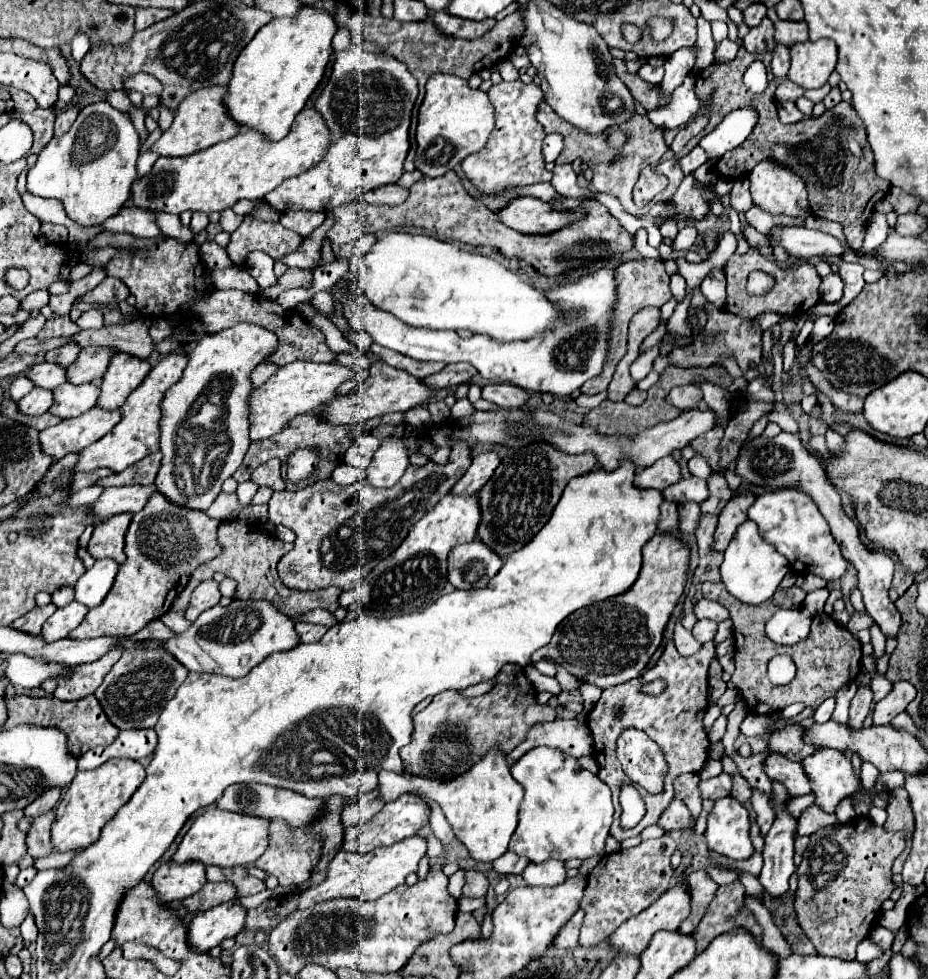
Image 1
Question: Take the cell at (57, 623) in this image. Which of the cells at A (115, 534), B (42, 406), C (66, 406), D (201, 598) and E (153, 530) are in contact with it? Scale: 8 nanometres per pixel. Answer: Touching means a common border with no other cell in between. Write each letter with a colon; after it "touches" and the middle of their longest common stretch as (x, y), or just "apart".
A: apart
B: apart
C: apart
D: apart
E: touches (79, 623)

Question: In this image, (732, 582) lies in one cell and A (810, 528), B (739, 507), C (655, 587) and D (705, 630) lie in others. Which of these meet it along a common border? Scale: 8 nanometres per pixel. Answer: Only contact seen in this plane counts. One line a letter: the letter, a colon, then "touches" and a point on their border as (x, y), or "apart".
A: touches (770, 542)
B: touches (733, 535)
C: apart
D: apart

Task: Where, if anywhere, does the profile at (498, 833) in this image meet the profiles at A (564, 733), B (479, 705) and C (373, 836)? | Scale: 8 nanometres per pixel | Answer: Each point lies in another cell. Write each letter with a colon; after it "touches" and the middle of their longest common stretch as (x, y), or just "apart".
A: touches (506, 761)
B: touches (456, 776)
C: touches (398, 796)

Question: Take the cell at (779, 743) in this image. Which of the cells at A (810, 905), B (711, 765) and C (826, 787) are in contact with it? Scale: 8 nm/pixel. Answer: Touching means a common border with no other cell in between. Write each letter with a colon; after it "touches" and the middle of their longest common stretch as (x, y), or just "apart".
A: apart
B: apart
C: touches (808, 754)

